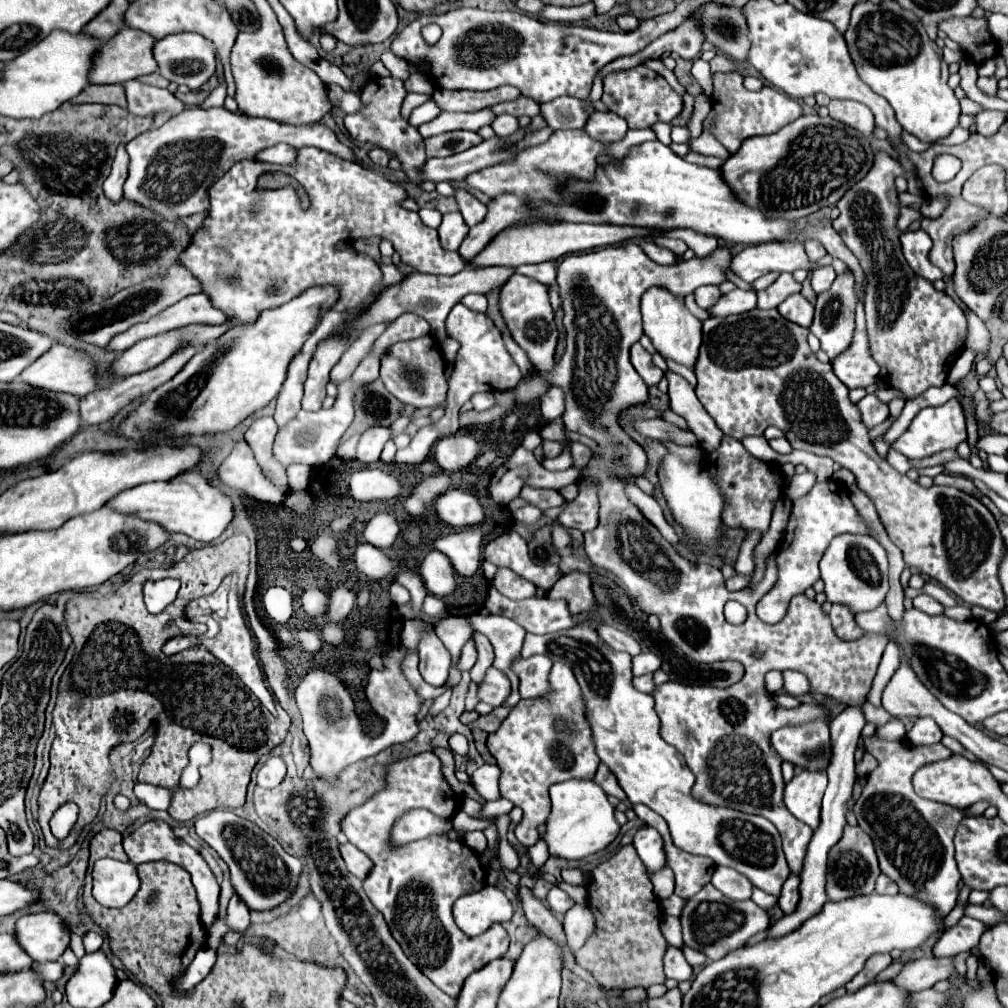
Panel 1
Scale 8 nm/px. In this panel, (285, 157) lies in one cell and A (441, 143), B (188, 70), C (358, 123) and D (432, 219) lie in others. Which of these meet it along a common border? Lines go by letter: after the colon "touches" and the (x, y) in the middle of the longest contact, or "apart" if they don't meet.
A: apart
B: apart
C: apart
D: apart

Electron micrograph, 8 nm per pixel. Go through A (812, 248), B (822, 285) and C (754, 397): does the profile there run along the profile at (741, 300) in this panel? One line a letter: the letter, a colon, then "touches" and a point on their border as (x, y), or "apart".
A: apart
B: apart
C: touches (733, 313)

